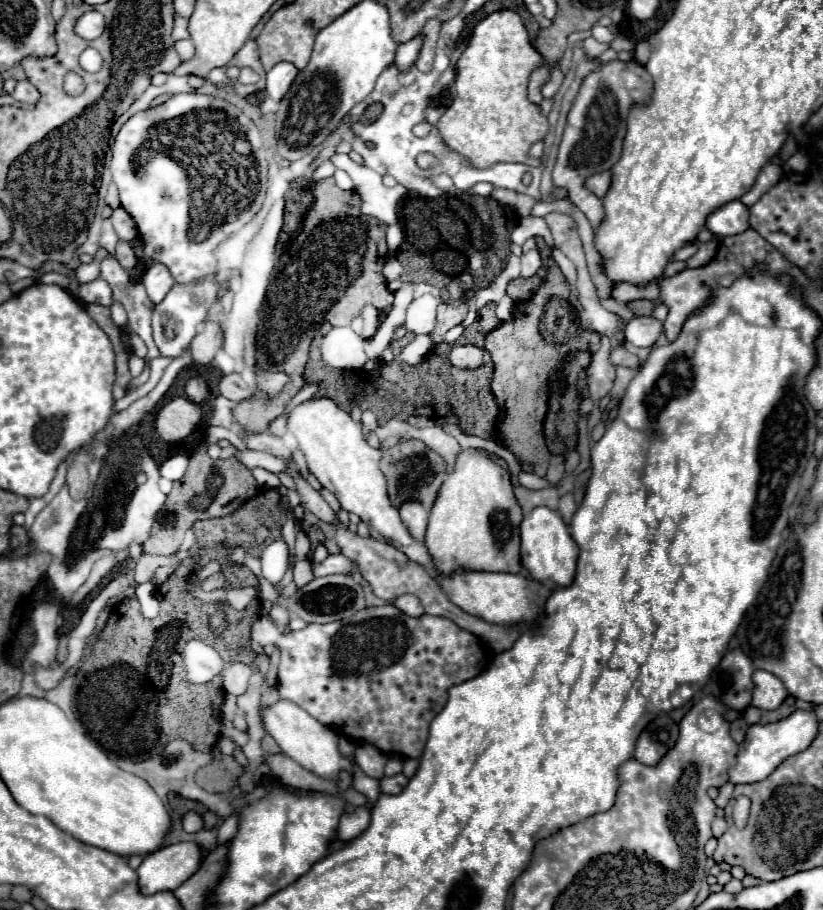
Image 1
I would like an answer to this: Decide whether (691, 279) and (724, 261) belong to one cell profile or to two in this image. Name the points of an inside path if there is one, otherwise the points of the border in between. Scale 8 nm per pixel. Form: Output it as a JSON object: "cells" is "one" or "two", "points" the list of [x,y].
{"cells":"one","points":[[708,273]]}

